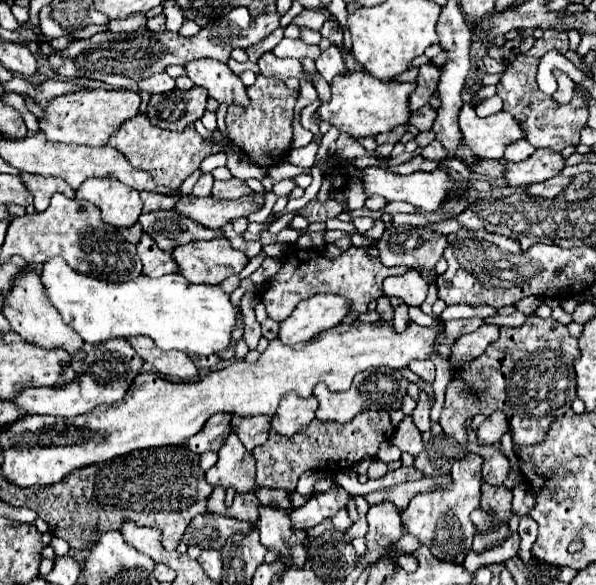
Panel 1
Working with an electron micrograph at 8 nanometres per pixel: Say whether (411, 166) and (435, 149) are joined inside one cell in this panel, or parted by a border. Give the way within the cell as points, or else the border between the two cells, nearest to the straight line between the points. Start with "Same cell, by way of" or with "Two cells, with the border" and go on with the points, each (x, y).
Two cells, with the border (421, 155), (424, 158), (427, 158), (428, 160), (433, 160), (440, 163)

